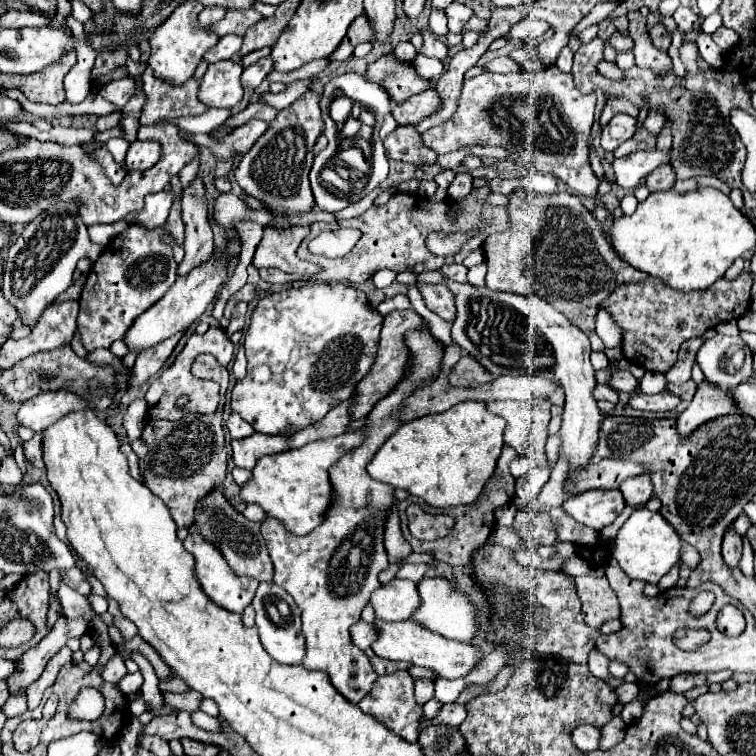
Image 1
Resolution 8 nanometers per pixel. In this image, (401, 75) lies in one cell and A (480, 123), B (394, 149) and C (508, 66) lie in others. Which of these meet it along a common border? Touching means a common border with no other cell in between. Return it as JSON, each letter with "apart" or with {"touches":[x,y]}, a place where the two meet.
{"A":"apart","B":"apart","C":"apart"}

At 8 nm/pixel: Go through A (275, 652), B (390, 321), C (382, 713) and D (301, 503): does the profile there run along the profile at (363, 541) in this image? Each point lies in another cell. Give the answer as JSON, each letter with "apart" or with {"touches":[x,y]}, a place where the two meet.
{"A":{"touches":[300,615]},"B":{"touches":[409,367]},"C":{"touches":[370,690]},"D":{"touches":[332,493]}}

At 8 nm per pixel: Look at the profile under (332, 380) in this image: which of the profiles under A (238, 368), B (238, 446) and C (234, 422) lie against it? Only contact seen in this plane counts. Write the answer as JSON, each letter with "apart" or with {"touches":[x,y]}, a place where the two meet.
{"A":{"touches":[246,363]},"B":{"touches":[272,434]},"C":{"touches":[244,420]}}

